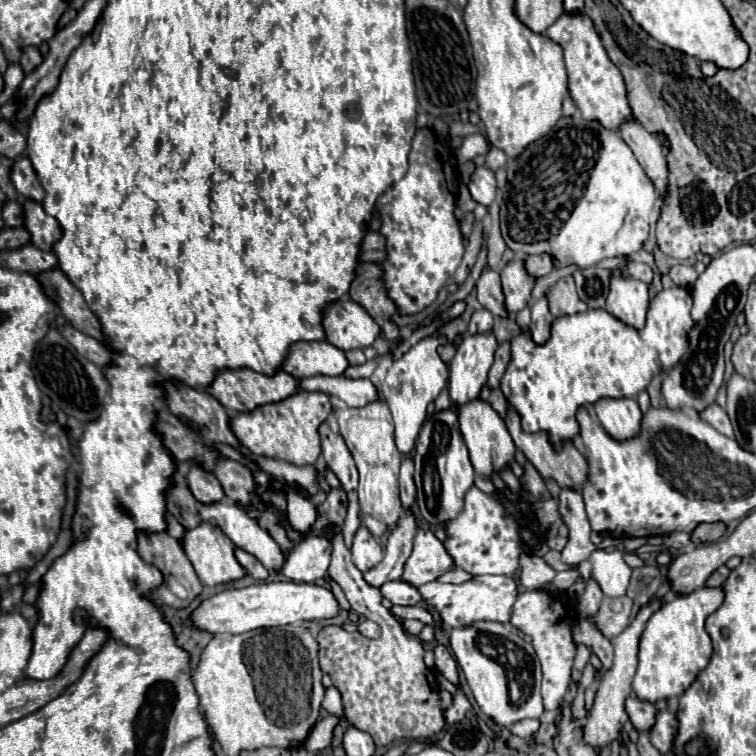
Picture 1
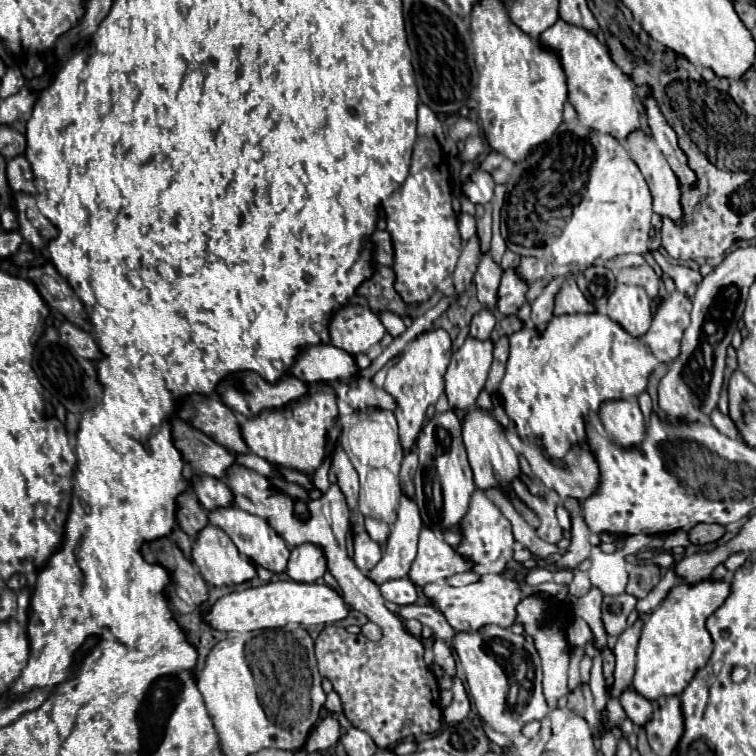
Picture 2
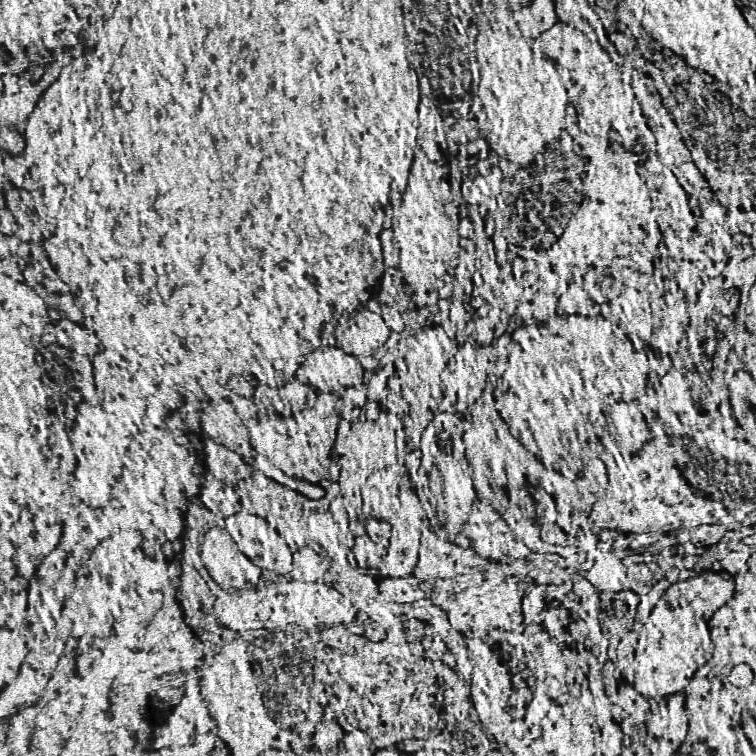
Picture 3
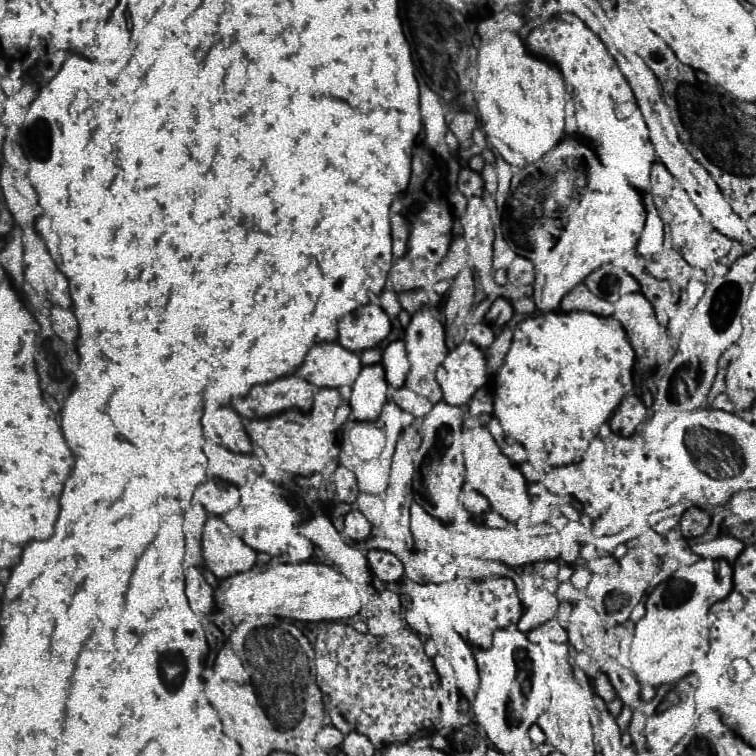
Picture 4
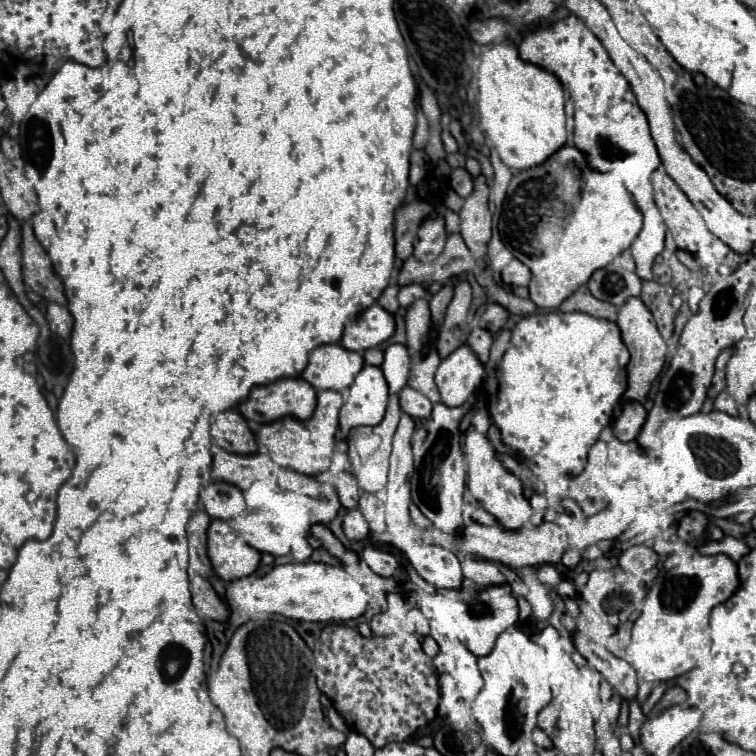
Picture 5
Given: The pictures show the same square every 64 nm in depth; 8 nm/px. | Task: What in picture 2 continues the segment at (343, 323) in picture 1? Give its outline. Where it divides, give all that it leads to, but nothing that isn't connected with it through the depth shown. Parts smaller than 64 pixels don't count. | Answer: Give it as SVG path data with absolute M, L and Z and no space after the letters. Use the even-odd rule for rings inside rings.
M350 300L348 304L344 304L332 316L328 332L330 344L344 348L348 354L366 352L386 334L378 314L374 314L362 300Z

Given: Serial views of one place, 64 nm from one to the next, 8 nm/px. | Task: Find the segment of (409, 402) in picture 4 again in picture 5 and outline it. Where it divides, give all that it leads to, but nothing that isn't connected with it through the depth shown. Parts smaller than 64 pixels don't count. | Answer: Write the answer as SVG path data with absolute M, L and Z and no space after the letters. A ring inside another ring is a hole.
M410 386L402 388L400 394L398 394L398 398L400 398L400 408L402 408L408 416L412 416L412 418L426 420L426 418L430 416L430 412L432 412L432 402L430 402L424 394L416 392L416 390L410 388Z

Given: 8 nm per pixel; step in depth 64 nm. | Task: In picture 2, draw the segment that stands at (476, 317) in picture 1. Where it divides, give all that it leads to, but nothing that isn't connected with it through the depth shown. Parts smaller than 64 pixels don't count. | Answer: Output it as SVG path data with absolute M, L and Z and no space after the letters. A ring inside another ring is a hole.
M482 308L482 310L472 318L472 322L470 322L470 336L472 336L472 338L486 340L486 338L490 338L490 332L492 332L494 324L496 324L494 314L492 314L490 310Z

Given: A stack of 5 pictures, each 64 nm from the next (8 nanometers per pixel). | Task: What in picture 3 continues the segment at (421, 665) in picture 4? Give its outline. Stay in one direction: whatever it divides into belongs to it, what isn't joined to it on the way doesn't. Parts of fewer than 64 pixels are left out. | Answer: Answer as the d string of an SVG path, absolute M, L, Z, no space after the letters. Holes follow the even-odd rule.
M328 624L318 632L318 640L314 644L314 674L316 680L330 688L330 696L340 704L344 718L352 728L358 728L368 734L374 748L388 748L396 744L404 744L410 738L418 738L424 730L434 728L440 718L440 706L436 702L440 682L432 668L432 664L424 656L424 648L420 640L406 630L402 624L388 630L388 634L380 642L370 642L362 634L350 632L342 624Z

